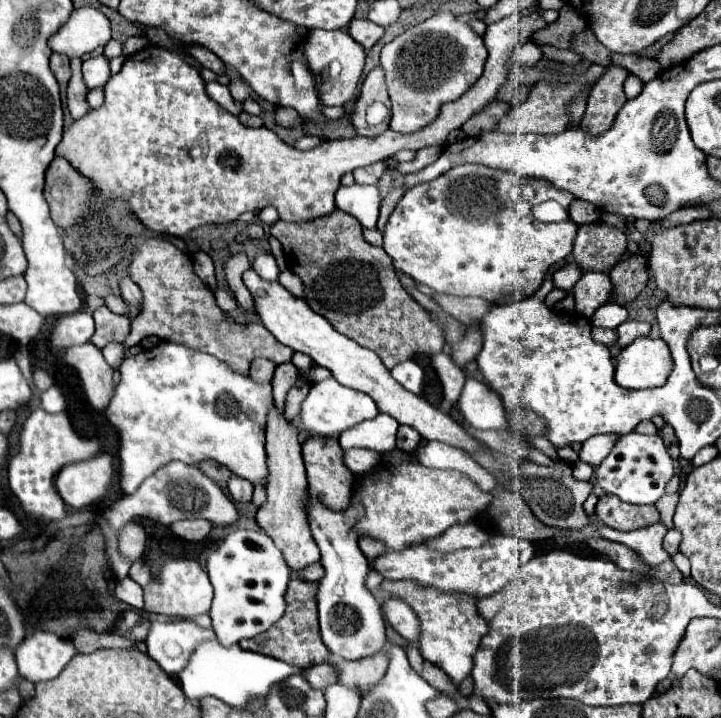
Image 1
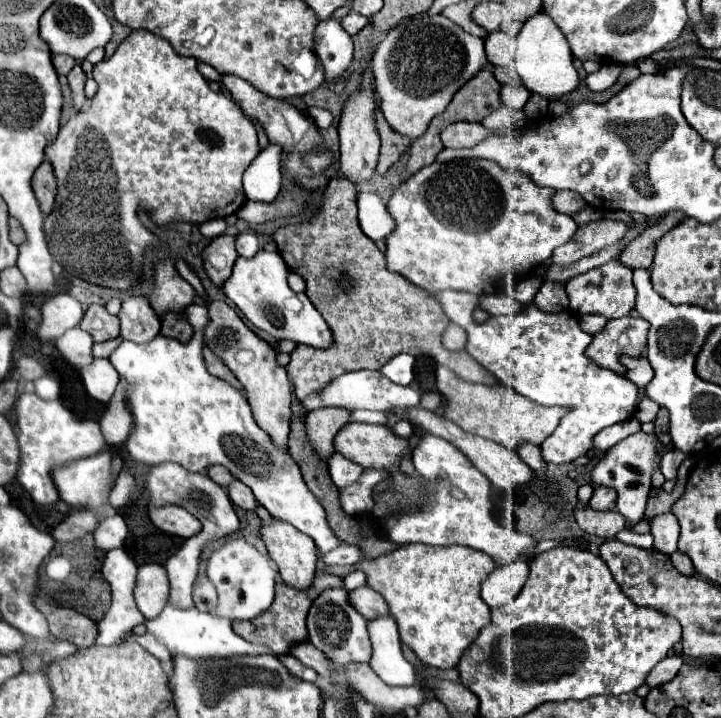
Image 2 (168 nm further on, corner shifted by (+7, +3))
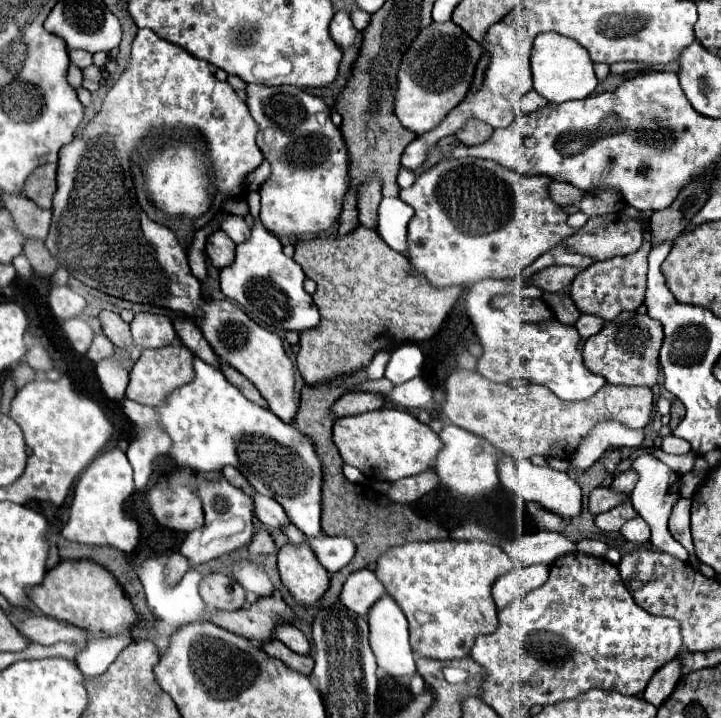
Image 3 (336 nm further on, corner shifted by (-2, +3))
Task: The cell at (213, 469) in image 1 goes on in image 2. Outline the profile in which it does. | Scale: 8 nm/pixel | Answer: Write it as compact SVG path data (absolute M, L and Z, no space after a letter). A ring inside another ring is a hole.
M213 465L211 469L207 469L207 475L221 487L227 487L233 481L233 475L223 465Z

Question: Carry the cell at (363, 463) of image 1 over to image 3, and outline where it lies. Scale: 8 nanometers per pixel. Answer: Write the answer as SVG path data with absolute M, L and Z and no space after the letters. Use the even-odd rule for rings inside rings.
M394 407L336 419L334 443L340 449L346 465L360 469L364 477L378 481L396 481L426 471L432 467L438 451L444 447L438 433L434 433L430 425L420 423L412 413Z

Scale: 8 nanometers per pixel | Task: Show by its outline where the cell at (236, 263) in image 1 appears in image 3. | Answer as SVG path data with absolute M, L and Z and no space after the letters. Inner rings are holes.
M214 231L208 235L208 241L206 241L206 255L210 257L212 265L222 269L226 265L230 265L234 261L234 243L232 239L224 233L224 231Z

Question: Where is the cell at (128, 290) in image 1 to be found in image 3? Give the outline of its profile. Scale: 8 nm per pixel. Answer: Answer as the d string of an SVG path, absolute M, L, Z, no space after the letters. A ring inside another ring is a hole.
M136 313L134 321L130 323L134 343L142 349L156 349L166 347L176 341L174 325L164 315L152 315L152 313Z

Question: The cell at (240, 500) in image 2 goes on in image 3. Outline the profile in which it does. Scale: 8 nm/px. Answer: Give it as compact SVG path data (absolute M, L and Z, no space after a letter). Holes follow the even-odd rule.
M256 493L252 499L254 499L254 505L256 505L256 517L266 527L280 531L284 525L290 523L290 519L288 519L288 515L286 515L286 511L282 509L280 503L276 503L270 497L264 497L260 493Z

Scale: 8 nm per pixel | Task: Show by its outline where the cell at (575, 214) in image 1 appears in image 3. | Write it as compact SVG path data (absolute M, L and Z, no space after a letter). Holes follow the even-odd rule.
M552 181L550 183L550 199L556 203L556 205L572 205L576 203L580 197L584 195L584 191L568 185L568 183L562 183L562 181Z

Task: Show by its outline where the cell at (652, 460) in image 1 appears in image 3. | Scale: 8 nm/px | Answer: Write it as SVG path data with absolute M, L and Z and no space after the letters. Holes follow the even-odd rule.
M634 517L630 519L628 523L624 523L624 527L620 529L622 535L636 543L636 545L648 545L648 539L650 539L650 527L644 523L642 517Z

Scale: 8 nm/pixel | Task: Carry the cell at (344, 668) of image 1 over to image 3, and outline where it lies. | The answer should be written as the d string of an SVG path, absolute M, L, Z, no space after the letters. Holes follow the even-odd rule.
M278 623L274 627L274 639L282 641L286 647L290 647L292 651L300 653L300 655L308 655L310 653L310 643L308 639L304 637L304 633L300 629L296 629L294 625L290 623Z

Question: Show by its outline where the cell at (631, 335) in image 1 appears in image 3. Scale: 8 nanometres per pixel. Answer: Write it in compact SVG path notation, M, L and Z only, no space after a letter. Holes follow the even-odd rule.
M624 311L616 319L604 323L604 327L596 335L584 341L582 357L586 367L594 375L604 377L606 383L626 387L652 387L658 383L658 351L662 347L662 339L664 329L660 321L636 311Z

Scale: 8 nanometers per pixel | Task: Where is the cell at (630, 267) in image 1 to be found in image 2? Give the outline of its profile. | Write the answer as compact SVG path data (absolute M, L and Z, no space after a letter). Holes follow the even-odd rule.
M671 211L665 215L665 219L649 229L645 229L637 239L633 239L633 243L629 243L623 249L623 255L619 255L619 261L627 267L633 269L647 269L653 263L653 255L655 255L655 243L669 231L673 229L679 221L683 219L681 211Z

